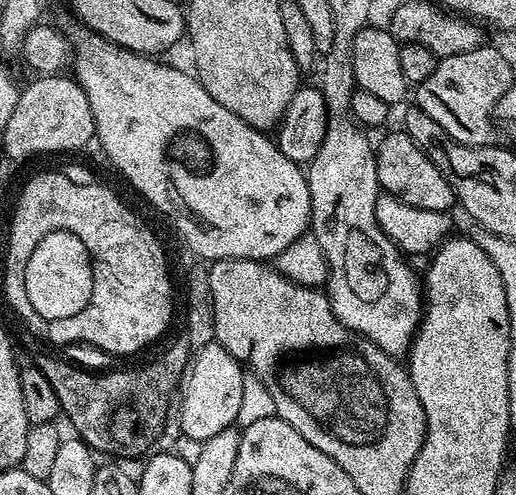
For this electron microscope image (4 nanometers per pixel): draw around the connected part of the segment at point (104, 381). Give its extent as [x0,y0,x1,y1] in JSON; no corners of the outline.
[33,340,188,460]

